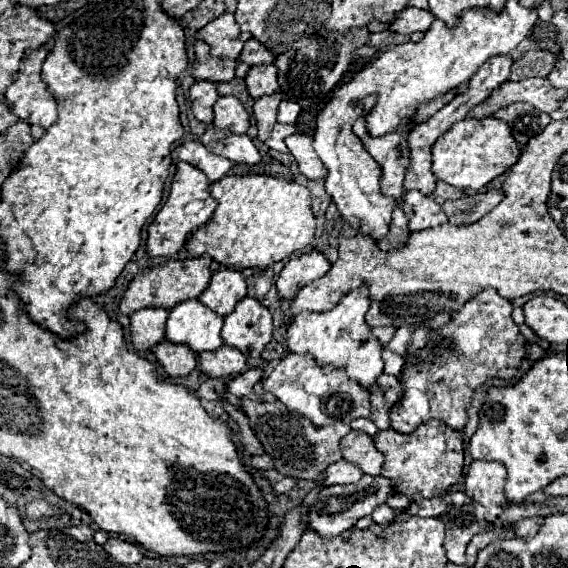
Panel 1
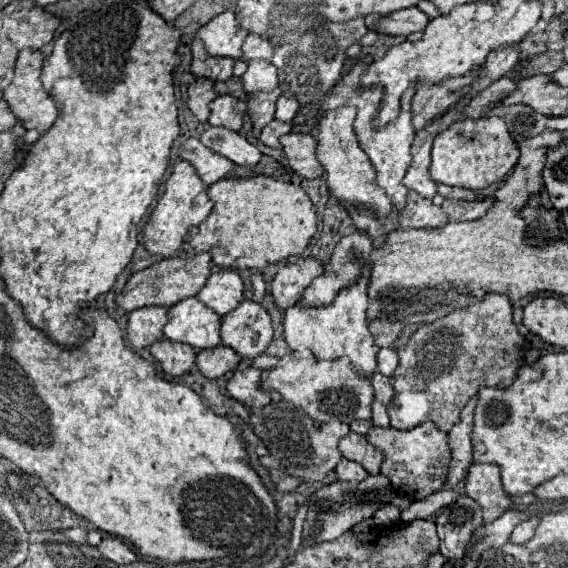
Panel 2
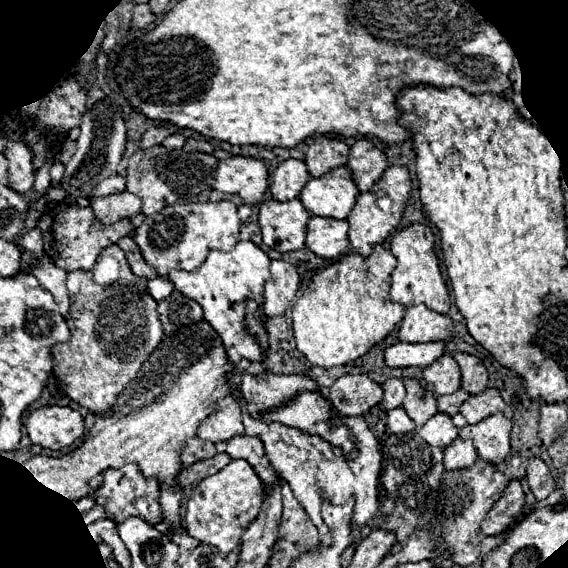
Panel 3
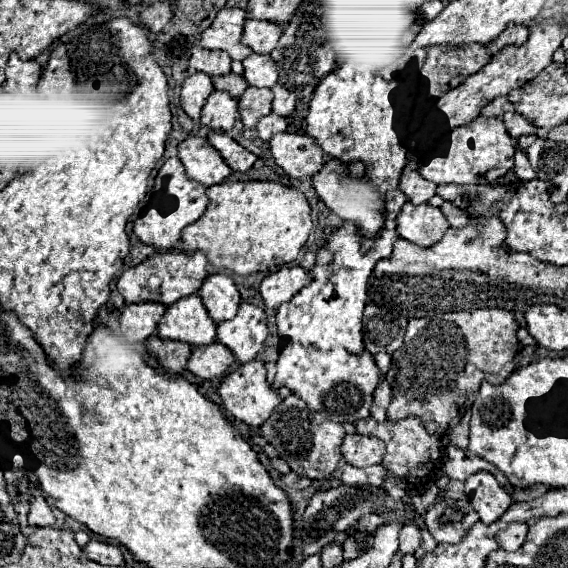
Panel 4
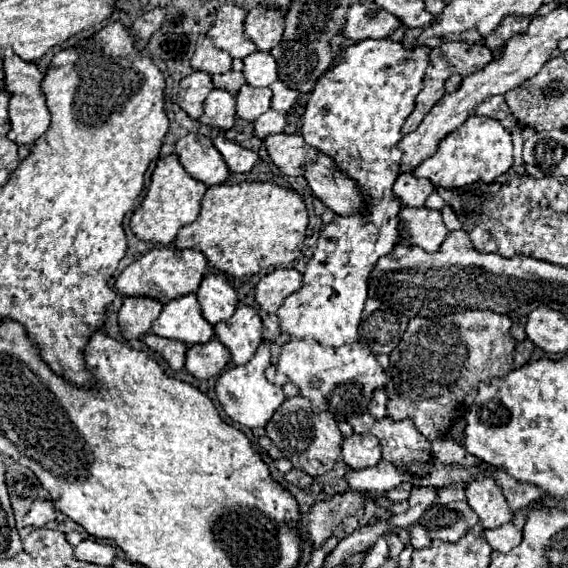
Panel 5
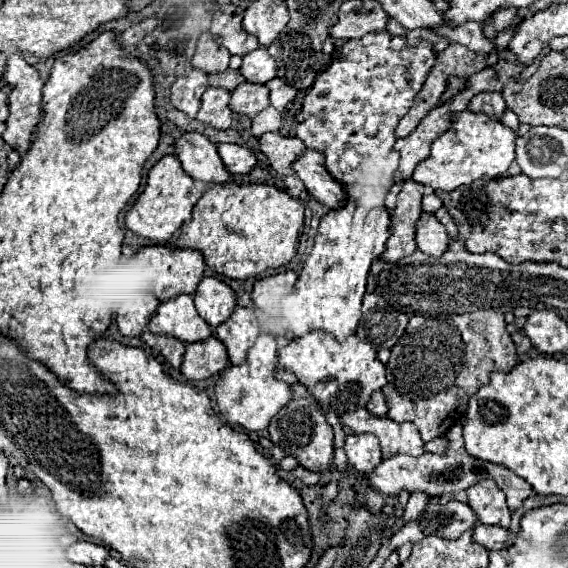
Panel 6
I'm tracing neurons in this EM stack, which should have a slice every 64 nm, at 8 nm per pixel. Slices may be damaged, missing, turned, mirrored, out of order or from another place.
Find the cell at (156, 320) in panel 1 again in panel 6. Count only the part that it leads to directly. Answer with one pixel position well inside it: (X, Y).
(137, 307)

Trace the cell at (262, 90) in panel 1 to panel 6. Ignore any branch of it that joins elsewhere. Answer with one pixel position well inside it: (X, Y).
(257, 67)

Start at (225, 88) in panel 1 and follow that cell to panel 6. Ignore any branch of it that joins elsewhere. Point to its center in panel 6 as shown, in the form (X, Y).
(230, 79)

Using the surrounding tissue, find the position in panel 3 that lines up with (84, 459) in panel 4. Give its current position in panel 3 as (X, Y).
(324, 21)

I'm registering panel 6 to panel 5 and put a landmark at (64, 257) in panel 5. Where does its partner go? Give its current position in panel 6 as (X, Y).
(64, 258)

